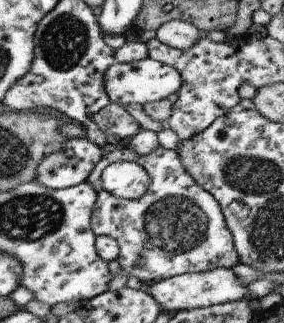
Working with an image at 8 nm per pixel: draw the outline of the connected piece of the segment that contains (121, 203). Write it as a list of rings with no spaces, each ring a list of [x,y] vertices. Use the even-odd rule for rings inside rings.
[[[157,145],[149,155],[137,155],[129,151],[126,146],[122,149],[113,149],[103,153],[86,180],[97,195],[89,220],[91,231],[96,236],[109,236],[117,242],[119,253],[116,260],[121,266],[120,273],[124,276],[133,275],[141,283],[147,284],[186,273],[203,273],[215,268],[233,269],[238,263],[233,249],[232,235],[225,225],[220,205],[183,169],[175,150],[164,149]],[[115,162],[133,162],[147,172],[149,185],[139,199],[119,199],[111,191],[101,187],[101,172],[107,165]]]

